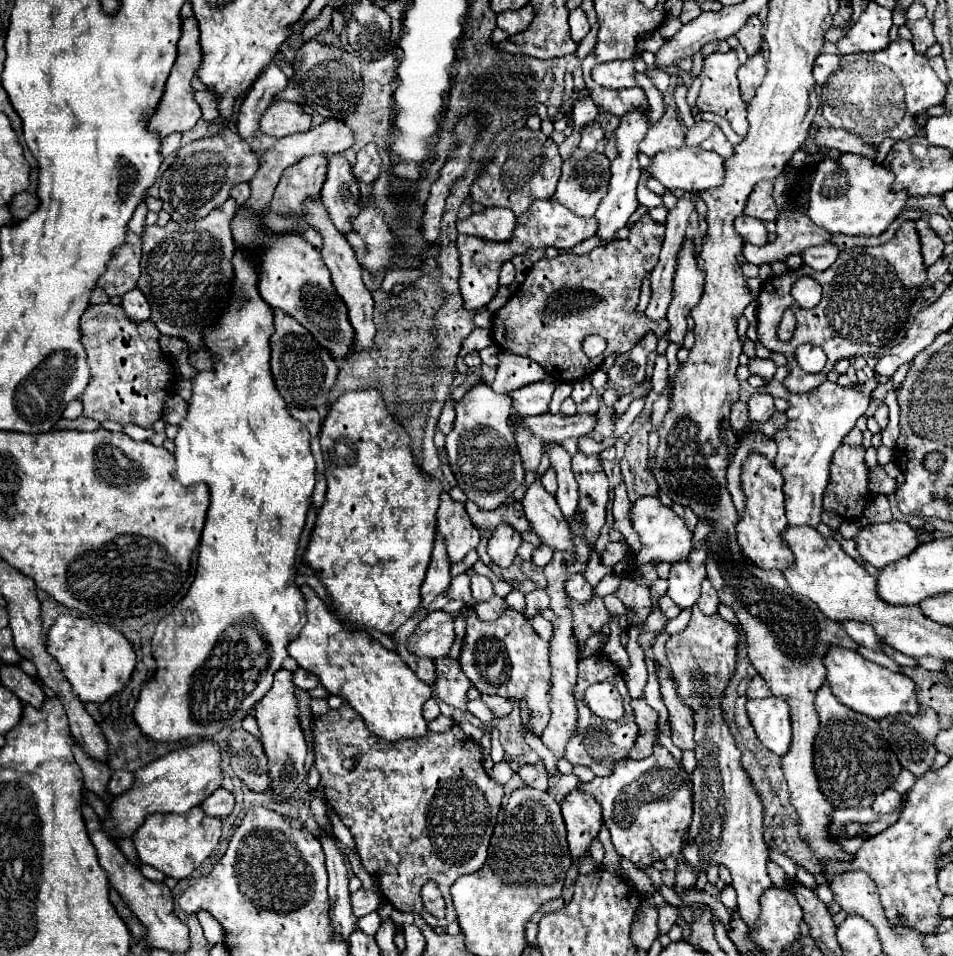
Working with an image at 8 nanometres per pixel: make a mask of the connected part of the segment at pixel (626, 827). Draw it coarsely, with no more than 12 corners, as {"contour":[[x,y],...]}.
{"contour":[[665,746],[579,782],[603,806],[619,858],[679,860],[691,774]]}

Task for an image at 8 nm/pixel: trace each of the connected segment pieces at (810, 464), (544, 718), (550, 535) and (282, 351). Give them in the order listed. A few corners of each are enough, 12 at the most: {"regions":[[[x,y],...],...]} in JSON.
{"regions":[[[877,380],[791,394],[775,468],[789,526],[817,528],[831,458]],[[521,612],[467,616],[459,664],[483,694],[527,700],[549,722],[551,664]],[[539,482],[521,504],[543,544],[573,552],[573,532]],[[273,310],[271,376],[289,408],[321,408],[337,362]]]}

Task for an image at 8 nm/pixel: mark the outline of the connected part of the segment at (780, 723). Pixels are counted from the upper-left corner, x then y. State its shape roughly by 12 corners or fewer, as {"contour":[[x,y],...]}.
{"contour":[[769,696],[747,700],[747,714],[765,748],[789,752],[789,704]]}

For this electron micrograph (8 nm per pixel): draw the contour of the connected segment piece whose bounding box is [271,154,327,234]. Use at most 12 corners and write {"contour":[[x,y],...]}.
{"contour":[[305,156],[285,168],[271,210],[309,224],[305,202],[321,192],[327,158]]}

